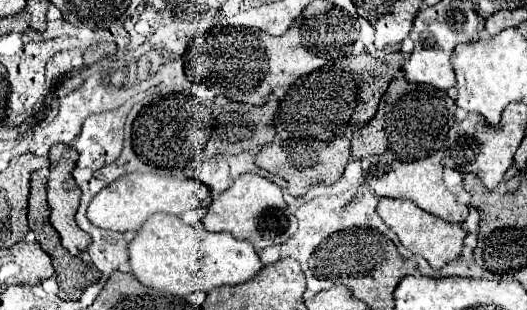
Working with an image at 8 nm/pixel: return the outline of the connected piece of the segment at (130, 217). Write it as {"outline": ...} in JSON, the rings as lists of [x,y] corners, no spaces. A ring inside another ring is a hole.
{"outline":[[[129,173],[119,177],[93,197],[87,209],[87,217],[95,227],[125,233],[125,231],[139,231],[145,219],[155,213],[183,215],[185,211],[197,209],[201,205],[207,207],[209,201],[211,201],[209,187],[199,183],[197,179],[161,177],[155,173]]]}

